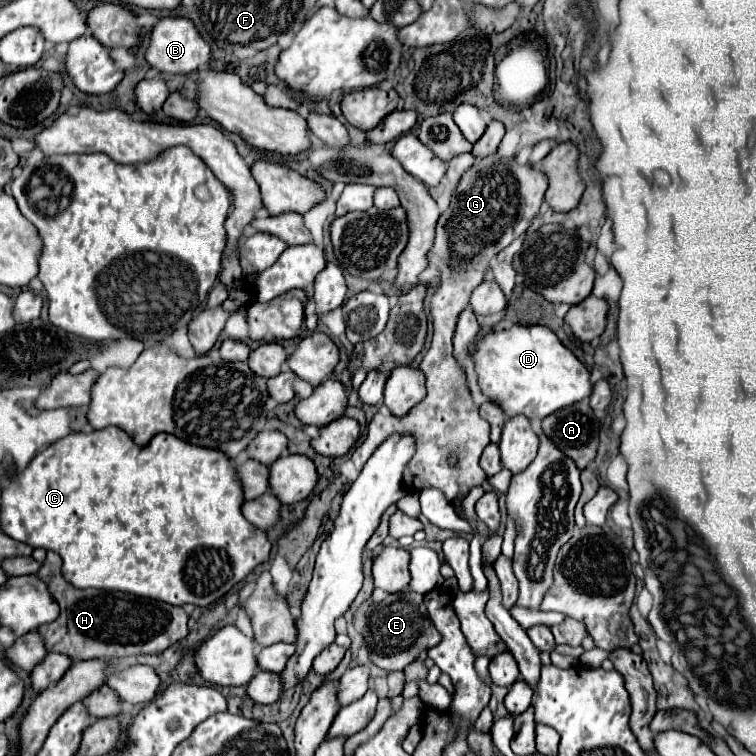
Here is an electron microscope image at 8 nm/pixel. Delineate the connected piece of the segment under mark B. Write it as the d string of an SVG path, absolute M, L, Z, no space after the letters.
M161 18L149 38L149 46L145 50L145 60L151 68L155 68L161 74L187 74L195 72L199 68L207 68L211 60L211 48L209 44L199 36L193 22L189 18Z

